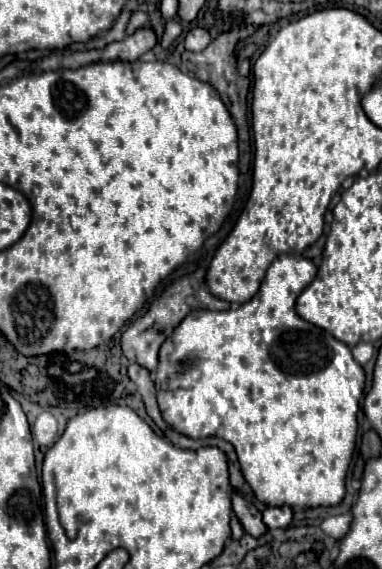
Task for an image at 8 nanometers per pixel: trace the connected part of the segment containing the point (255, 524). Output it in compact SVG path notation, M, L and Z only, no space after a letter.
M233 494L233 510L237 514L237 518L241 520L243 528L247 534L259 538L267 532L267 526L263 524L263 518L261 518L261 512L253 506L253 502L245 500L241 494Z

